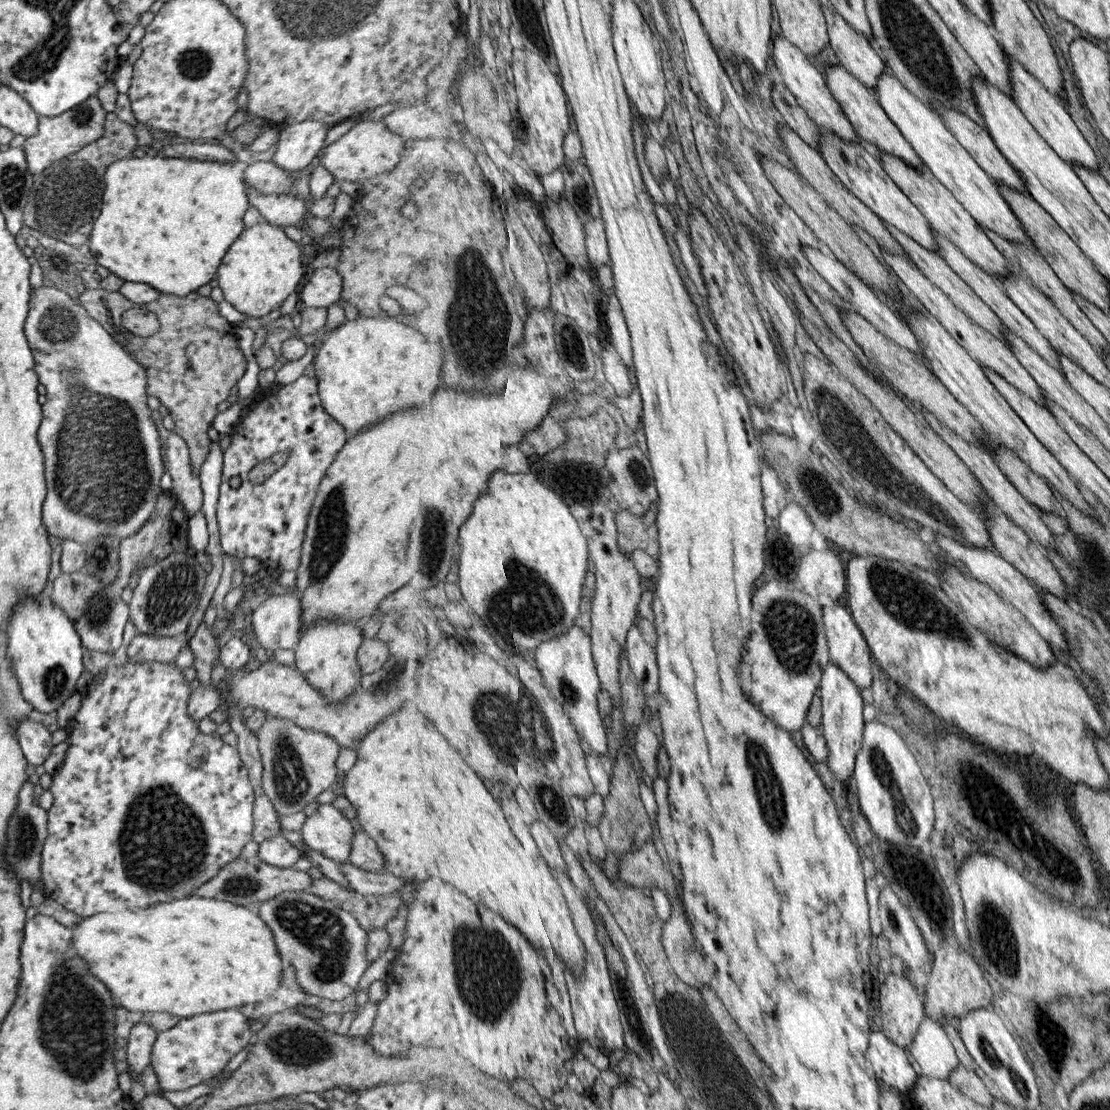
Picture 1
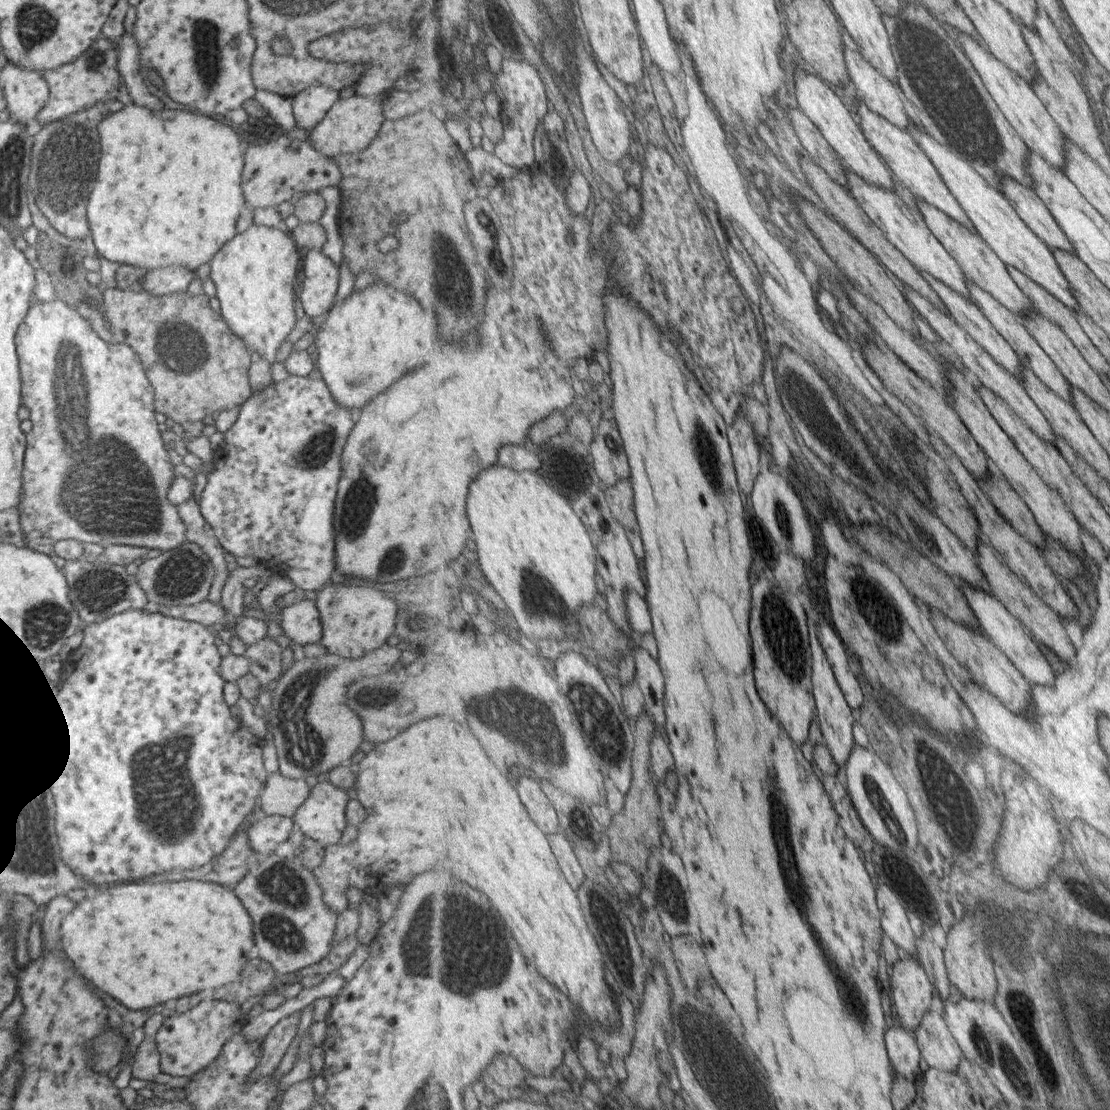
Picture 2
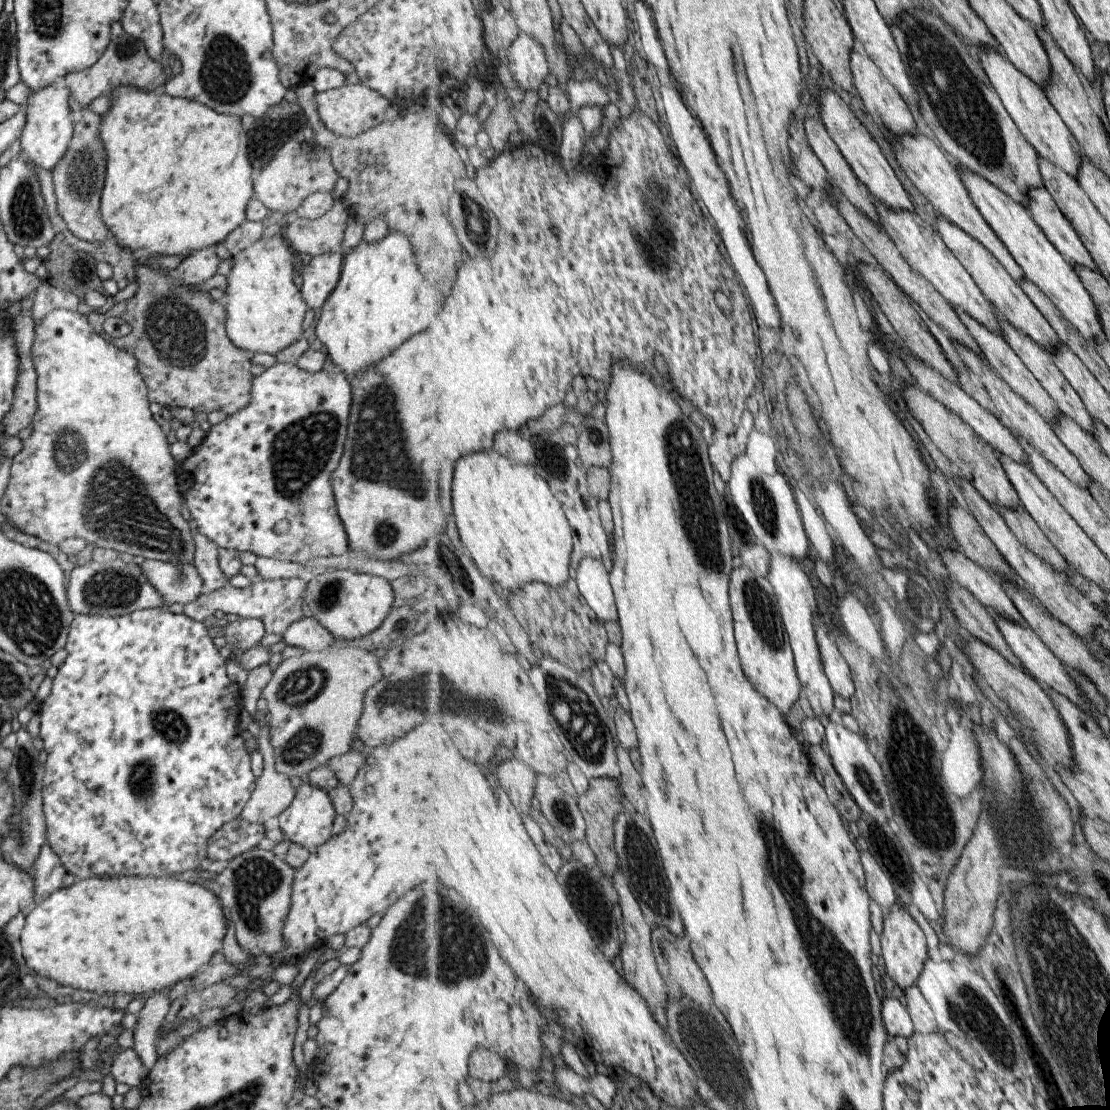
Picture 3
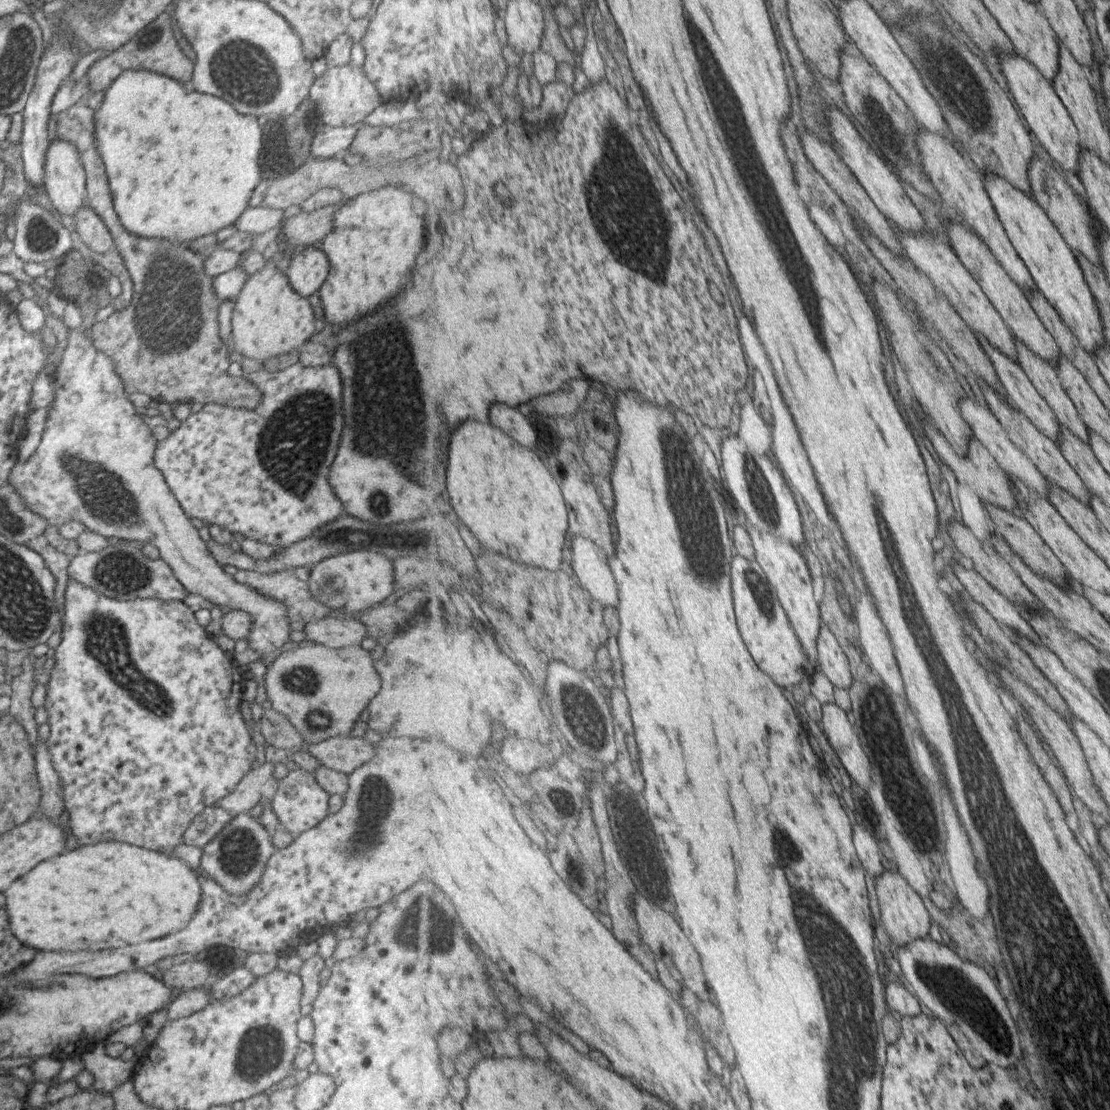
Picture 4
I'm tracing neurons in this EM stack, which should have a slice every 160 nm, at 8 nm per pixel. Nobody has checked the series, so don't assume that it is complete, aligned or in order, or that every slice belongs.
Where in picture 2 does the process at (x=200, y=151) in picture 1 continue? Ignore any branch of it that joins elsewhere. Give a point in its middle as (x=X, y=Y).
(x=129, y=67)

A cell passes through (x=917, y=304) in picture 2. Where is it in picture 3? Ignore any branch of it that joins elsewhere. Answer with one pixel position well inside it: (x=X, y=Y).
(x=1015, y=413)

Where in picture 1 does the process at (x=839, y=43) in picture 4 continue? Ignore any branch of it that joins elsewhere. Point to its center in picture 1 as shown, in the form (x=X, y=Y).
(x=800, y=17)

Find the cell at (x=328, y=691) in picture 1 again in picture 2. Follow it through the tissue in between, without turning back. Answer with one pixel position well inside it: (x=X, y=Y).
(x=356, y=619)

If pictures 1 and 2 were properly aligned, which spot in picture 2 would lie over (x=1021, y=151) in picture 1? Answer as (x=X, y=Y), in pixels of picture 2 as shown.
(x=1046, y=191)

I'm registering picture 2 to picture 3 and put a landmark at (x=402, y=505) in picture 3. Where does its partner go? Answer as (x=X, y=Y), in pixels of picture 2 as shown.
(x=407, y=506)

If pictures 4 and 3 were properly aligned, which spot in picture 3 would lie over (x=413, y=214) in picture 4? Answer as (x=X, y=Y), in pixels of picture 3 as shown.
(x=411, y=223)

